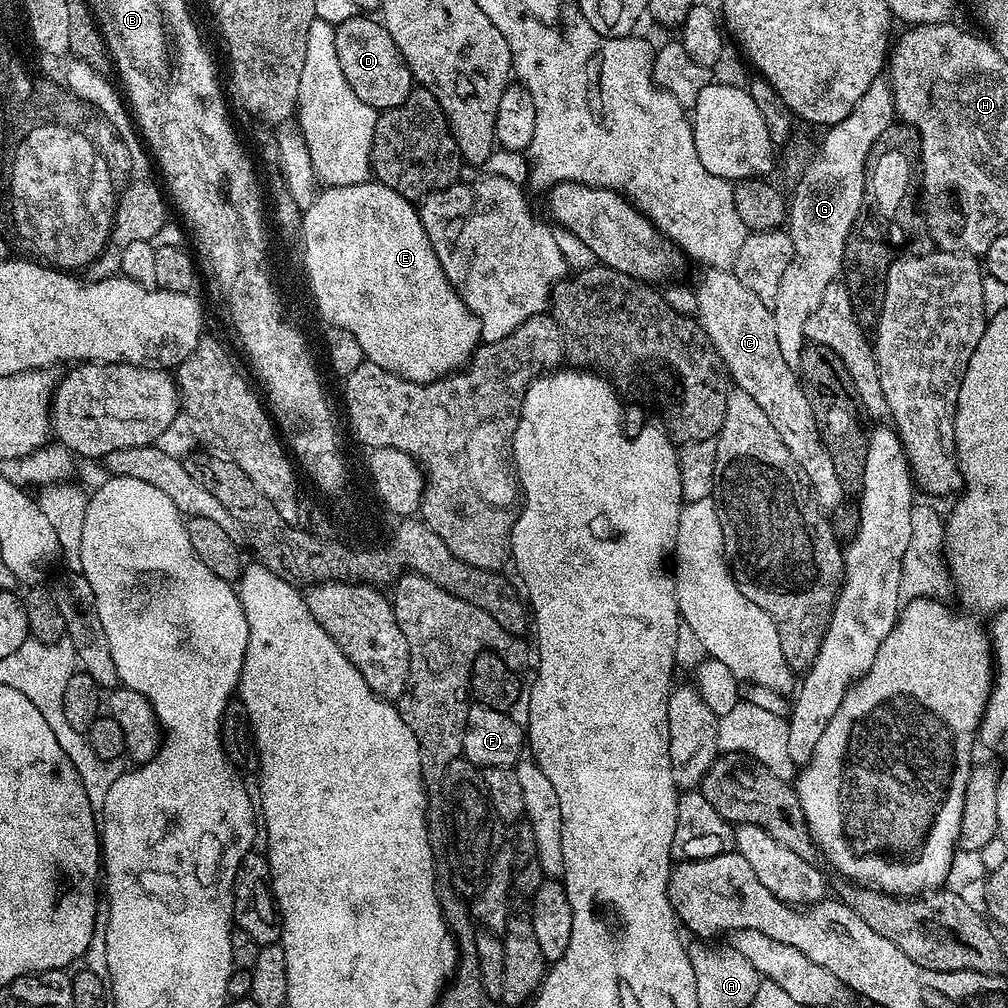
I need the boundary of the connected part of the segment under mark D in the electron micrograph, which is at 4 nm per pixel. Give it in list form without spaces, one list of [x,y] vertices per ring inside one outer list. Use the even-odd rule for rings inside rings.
[[[357,14],[335,25],[335,30],[334,50],[338,52],[338,63],[342,66],[346,82],[350,82],[350,90],[354,90],[354,94],[358,94],[366,106],[377,110],[406,102],[414,89],[412,71],[408,69],[408,63],[402,58],[398,46],[394,46],[394,38],[390,38],[383,23],[371,15]]]

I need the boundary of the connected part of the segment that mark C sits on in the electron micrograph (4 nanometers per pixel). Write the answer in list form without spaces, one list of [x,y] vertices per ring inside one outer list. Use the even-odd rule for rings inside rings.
[[[727,268],[703,269],[700,285],[695,285],[696,315],[704,333],[718,350],[731,383],[746,390],[770,418],[770,426],[778,430],[778,438],[786,442],[786,450],[794,454],[794,462],[802,466],[802,474],[812,487],[812,497],[825,513],[832,511],[843,502],[846,490],[834,470],[834,458],[830,458],[824,439],[820,436],[820,427],[810,408],[810,402],[804,393],[797,369],[782,358],[778,350],[778,334],[774,331],[774,318],[769,305],[762,302],[742,282],[738,282],[735,271]]]

